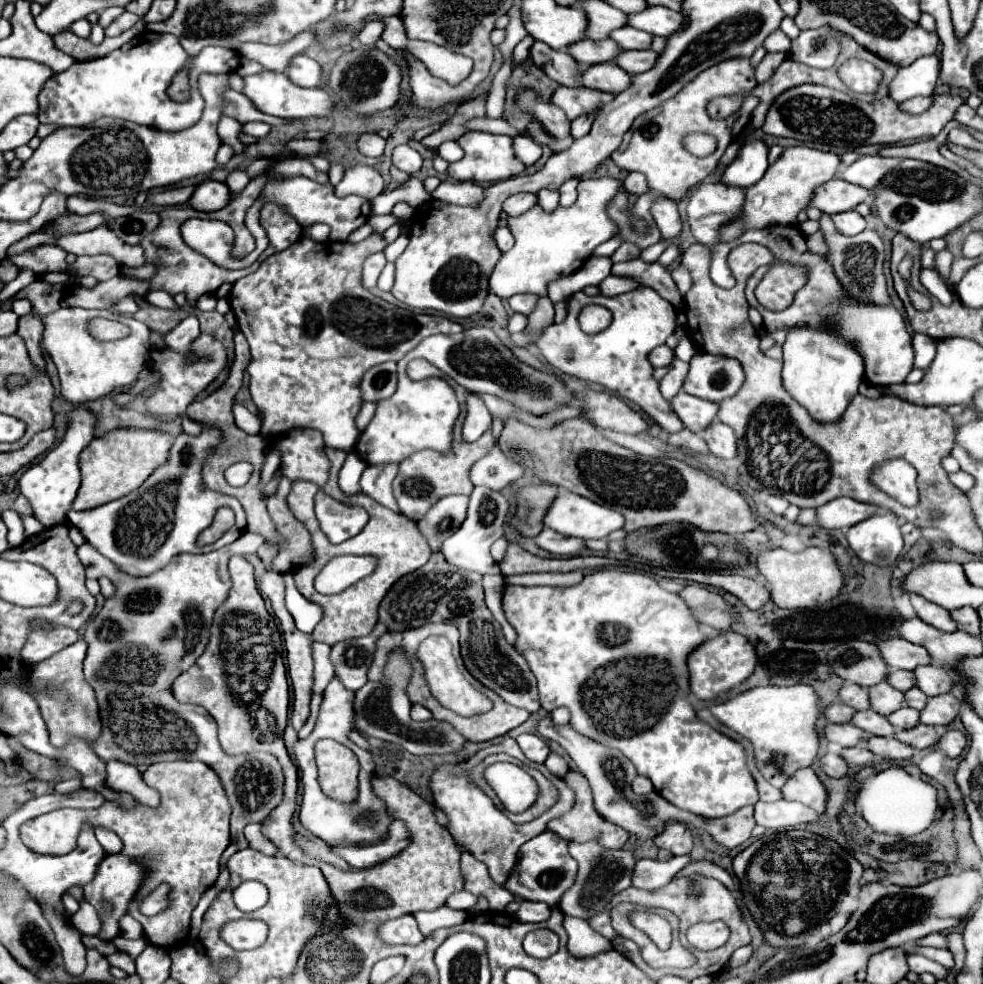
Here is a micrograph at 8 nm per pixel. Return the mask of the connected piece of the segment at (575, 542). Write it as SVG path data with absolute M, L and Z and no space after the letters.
M543 529L535 539L533 539L541 549L547 549L553 555L563 555L563 557L573 557L585 551L585 541L577 537L565 537L553 529Z

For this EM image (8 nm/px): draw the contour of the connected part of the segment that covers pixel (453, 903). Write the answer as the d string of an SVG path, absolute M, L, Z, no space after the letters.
M459 891L459 893L453 893L449 899L447 899L447 905L453 907L453 909L471 909L473 905L477 903L477 895L469 893L469 891Z

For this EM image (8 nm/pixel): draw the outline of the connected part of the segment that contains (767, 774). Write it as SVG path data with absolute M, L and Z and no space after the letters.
M809 685L793 687L755 687L725 703L711 705L711 713L727 727L749 739L755 747L755 761L763 777L777 789L803 767L811 767L819 753L817 719L823 715L819 695Z

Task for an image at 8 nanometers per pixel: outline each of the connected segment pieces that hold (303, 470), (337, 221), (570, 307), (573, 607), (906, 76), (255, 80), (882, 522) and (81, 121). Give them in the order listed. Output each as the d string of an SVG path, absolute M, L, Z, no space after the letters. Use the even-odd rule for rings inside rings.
M291 429L287 435L279 435L271 443L283 453L281 465L283 465L283 475L287 479L291 479L291 481L311 481L319 489L327 483L331 461L327 459L327 455L323 451L323 435L317 429Z
M293 177L293 179L267 183L267 187L263 191L263 197L255 205L263 207L265 201L275 201L281 207L285 207L285 211L291 217L295 217L303 227L309 227L313 223L327 223L331 227L329 237L333 241L347 241L349 233L353 233L355 229L365 225L371 217L371 203L367 199L361 199L357 195L349 195L349 197L341 199L333 193L331 185L319 185L319 183L315 183L311 179L305 179L305 177Z
M638 287L615 297L589 297L585 293L573 293L567 299L567 317L561 323L547 327L543 337L537 341L537 347L541 349L543 357L559 371L617 391L619 397L639 405L667 433L677 433L679 429L683 429L683 423L671 409L669 401L663 399L659 391L659 381L653 379L653 365L647 361L649 353L655 347L663 345L667 337L675 331L675 319L675 307L649 287ZM589 303L603 305L613 313L611 325L595 335L583 333L577 323L579 311Z
M617 567L611 569L597 569L589 575L585 575L585 579L575 585L575 587L521 587L521 585L507 585L505 593L503 593L503 609L507 615L507 621L515 627L517 631L517 651L527 659L531 671L537 677L537 687L539 687L539 701L541 707L551 713L557 707L569 707L571 711L571 725L573 729L577 729L581 735L591 737L597 743L603 743L607 747L619 749L623 751L623 755L635 765L639 775L645 775L653 781L655 791L659 795L663 795L663 799L667 799L669 803L677 805L679 809L691 811L695 815L701 817L725 817L729 813L735 813L737 809L745 807L745 805L755 805L759 801L757 795L757 785L755 779L747 767L747 753L745 747L739 741L733 741L731 737L715 731L711 725L703 723L693 705L689 703L689 669L687 669L687 657L701 645L707 641L707 635L703 633L699 621L695 619L693 611L689 609L689 605L675 593L669 593L665 589L661 589L657 585L657 581L647 575L647 573L629 573L629 571L621 571Z
M935 55L921 57L909 67L899 67L889 85L889 97L897 103L917 95L933 95L939 77L939 59Z
M261 71L257 75L245 77L245 95L255 103L255 107L267 115L297 119L297 117L327 117L335 111L337 101L325 89L305 89L289 81L285 73Z
M891 511L877 513L853 525L847 533L847 541L861 561L879 567L893 565L903 549L899 519Z
M143 31L105 57L73 63L67 71L51 75L39 93L39 121L57 127L85 127L101 117L111 117L159 131L183 131L195 125L203 113L203 97L197 87L197 77L201 73L235 71L241 63L241 53L225 47L205 47L199 57L191 61L191 99L175 103L165 91L173 75L187 61L189 55L183 51L177 37Z

